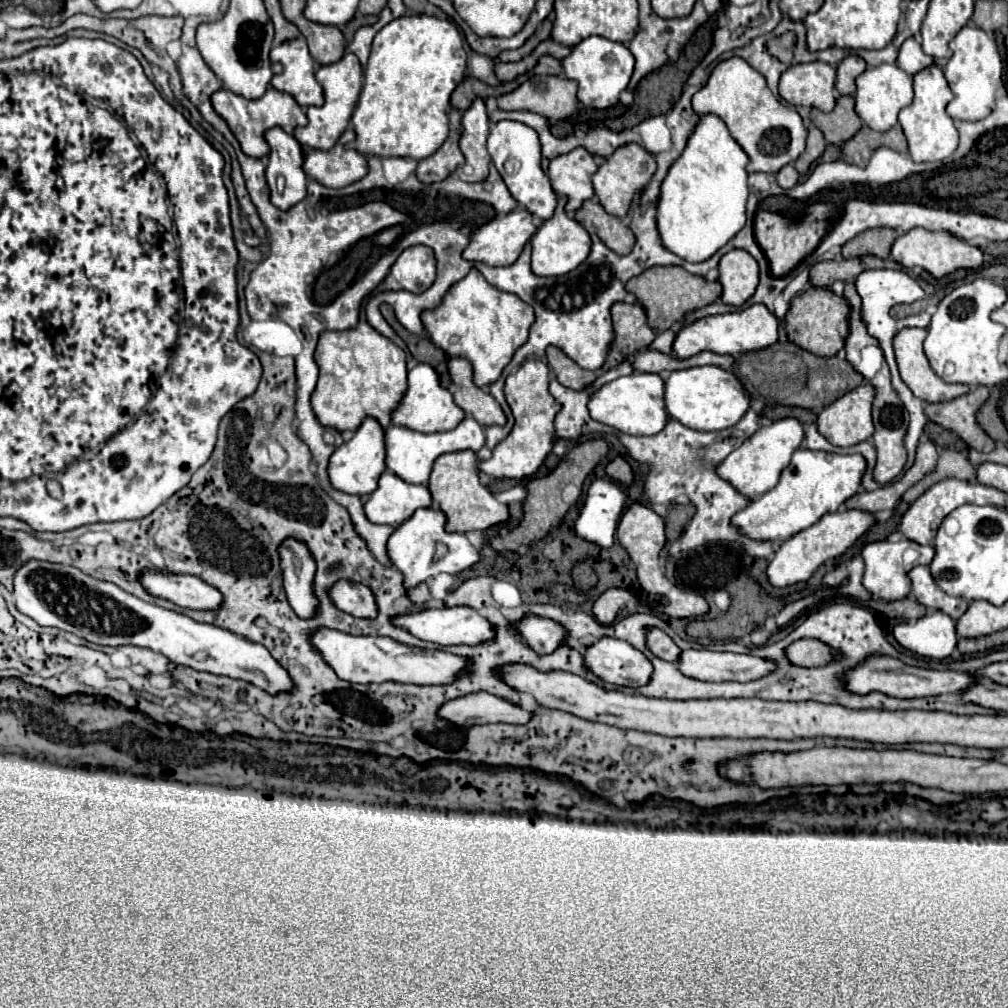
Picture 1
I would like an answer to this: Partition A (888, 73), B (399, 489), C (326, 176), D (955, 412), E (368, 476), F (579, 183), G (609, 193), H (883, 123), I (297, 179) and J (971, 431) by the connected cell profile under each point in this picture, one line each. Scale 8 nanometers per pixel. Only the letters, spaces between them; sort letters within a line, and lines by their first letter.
A H
B
C
D J
E
F
G
I

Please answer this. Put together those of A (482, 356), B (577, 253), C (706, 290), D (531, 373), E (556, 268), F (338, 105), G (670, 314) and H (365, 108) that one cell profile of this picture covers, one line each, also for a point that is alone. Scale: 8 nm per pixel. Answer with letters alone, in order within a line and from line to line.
A
B E
C G
D
F
H

